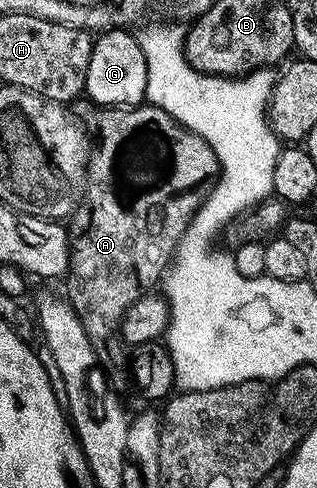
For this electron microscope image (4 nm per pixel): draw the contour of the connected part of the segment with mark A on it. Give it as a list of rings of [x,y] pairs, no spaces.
[[[89,100],[83,103],[76,114],[90,139],[91,151],[86,165],[86,192],[68,219],[70,269],[64,278],[64,294],[82,321],[84,332],[88,332],[99,363],[114,375],[128,366],[128,350],[120,337],[122,319],[136,300],[151,293],[157,287],[154,285],[163,281],[172,255],[194,214],[206,203],[220,171],[216,152],[212,152],[209,144],[159,106],[95,106]]]

